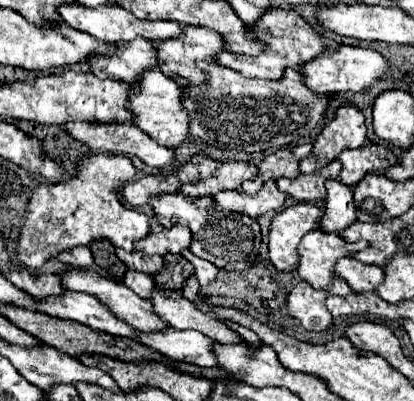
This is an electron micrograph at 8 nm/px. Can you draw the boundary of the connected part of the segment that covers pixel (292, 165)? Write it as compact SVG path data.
M297 146L293 150L287 150L287 148L281 148L269 156L265 156L265 160L259 164L259 176L247 184L243 184L243 192L255 196L265 182L269 180L277 180L281 176L287 176L287 178L297 178L299 176L299 160L309 156L311 154L311 148L309 146Z

